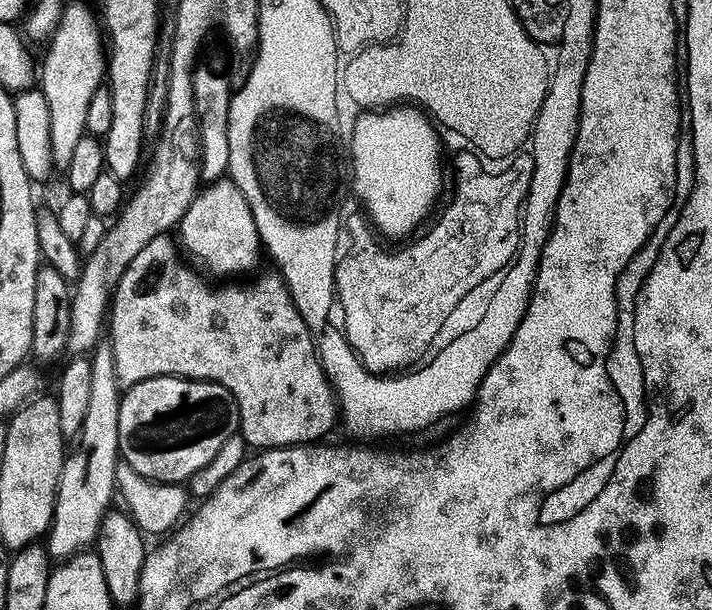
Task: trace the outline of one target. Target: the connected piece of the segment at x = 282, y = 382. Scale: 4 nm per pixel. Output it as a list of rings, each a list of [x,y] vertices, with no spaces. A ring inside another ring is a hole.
[[[161,234],[134,254],[116,281],[106,330],[112,334],[110,343],[114,350],[117,385],[127,390],[155,376],[211,380],[230,390],[240,407],[238,432],[249,449],[291,448],[293,444],[323,441],[327,437],[324,435],[338,424],[338,401],[332,383],[320,365],[304,314],[294,306],[294,298],[279,271],[253,275],[249,284],[211,288],[207,284],[209,281],[195,267],[187,266],[192,267],[186,263],[177,241],[171,235]]]

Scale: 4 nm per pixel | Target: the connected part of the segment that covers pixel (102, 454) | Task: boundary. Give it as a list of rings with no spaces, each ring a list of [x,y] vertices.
[[[90,414],[86,417],[75,441],[76,449],[69,451],[64,457],[62,474],[56,491],[56,509],[52,515],[52,526],[46,533],[46,547],[49,557],[57,561],[67,560],[76,552],[91,549],[96,542],[96,535],[100,532],[102,518],[113,507],[113,498],[117,495],[115,482],[115,466],[122,460],[120,454],[120,439],[118,438],[118,418],[115,414],[96,416]]]

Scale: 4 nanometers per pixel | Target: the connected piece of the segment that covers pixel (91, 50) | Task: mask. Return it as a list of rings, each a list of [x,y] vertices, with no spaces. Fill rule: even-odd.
[[[84,4],[63,5],[56,29],[47,41],[48,53],[38,68],[38,91],[46,98],[50,110],[50,146],[57,169],[67,169],[78,138],[86,133],[86,110],[94,90],[106,80],[106,36],[97,13]]]

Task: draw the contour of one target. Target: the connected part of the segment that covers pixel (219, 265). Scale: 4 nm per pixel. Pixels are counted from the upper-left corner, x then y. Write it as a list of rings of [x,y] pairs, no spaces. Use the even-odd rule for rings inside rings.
[[[231,178],[205,183],[197,191],[186,214],[180,219],[179,232],[179,247],[189,261],[197,260],[192,262],[199,265],[209,277],[228,276],[231,272],[251,273],[251,268],[260,260],[260,252],[262,256],[260,235],[254,214],[250,210],[250,202],[246,202],[246,194],[238,190]]]

